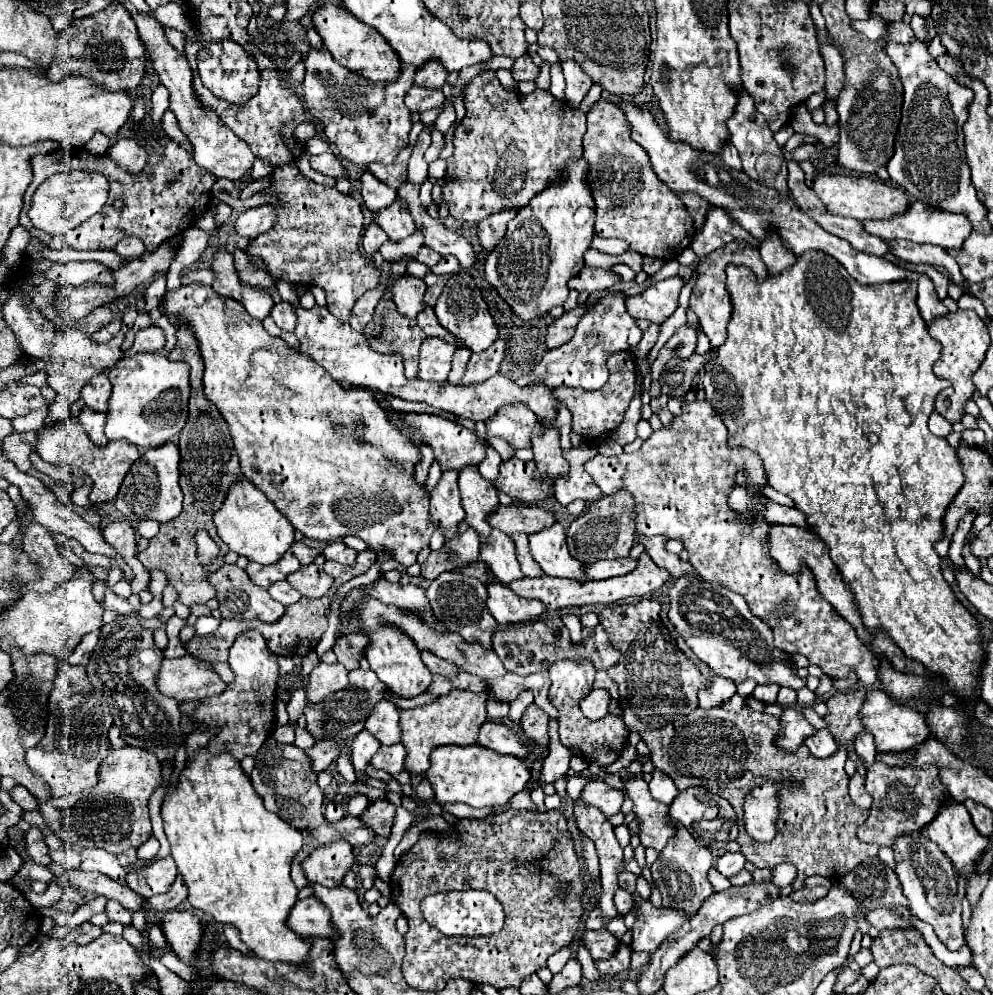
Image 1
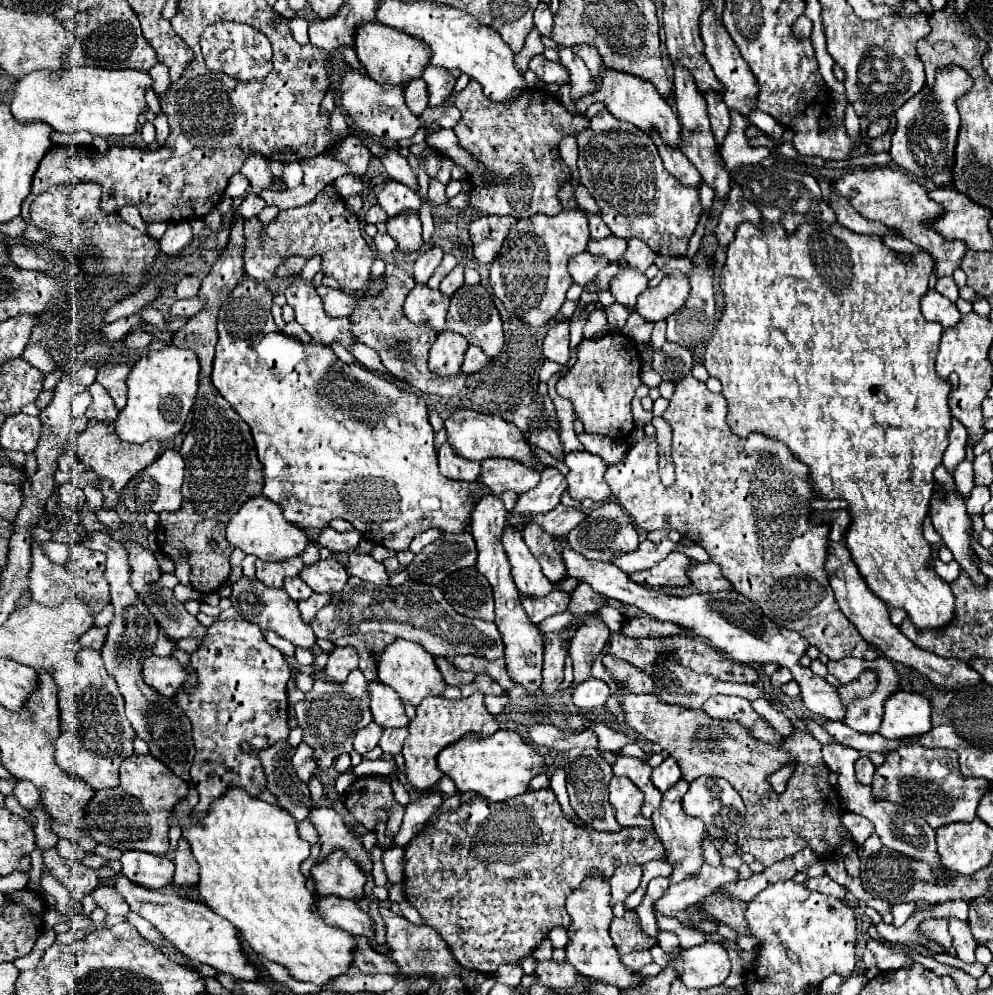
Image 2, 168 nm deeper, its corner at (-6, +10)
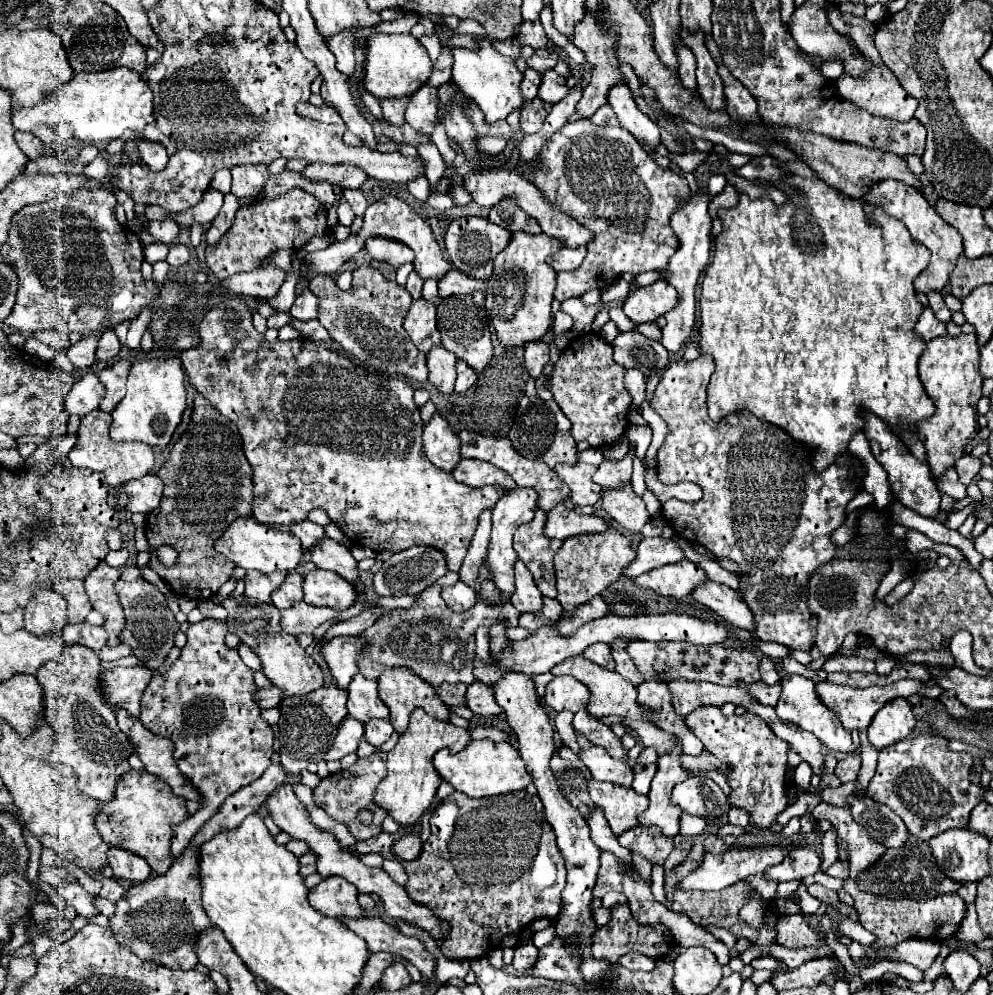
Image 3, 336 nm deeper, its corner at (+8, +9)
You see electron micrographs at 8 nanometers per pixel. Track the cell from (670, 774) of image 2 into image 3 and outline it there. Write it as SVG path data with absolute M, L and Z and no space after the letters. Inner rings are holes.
M652 763L652 765L644 767L640 773L636 773L636 779L634 779L634 783L632 783L632 789L634 789L636 793L640 793L640 795L648 795L648 791L650 791L650 781L654 779L654 775L656 775L656 763Z

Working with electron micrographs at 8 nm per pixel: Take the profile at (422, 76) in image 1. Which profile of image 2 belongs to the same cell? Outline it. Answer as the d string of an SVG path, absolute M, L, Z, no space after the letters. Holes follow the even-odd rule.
M428 66L422 74L426 86L428 86L428 106L440 106L446 102L446 98L452 94L454 90L454 76L446 70L438 70L436 66Z

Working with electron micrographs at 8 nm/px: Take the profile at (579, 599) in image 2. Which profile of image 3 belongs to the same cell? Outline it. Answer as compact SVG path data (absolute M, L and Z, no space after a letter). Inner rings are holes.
M608 527L602 533L576 535L564 539L562 547L554 555L554 569L558 579L556 599L562 605L562 613L572 613L580 605L588 603L594 595L602 593L610 583L614 583L620 577L622 567L626 567L634 557L636 551L632 549L628 537L616 531L614 527Z

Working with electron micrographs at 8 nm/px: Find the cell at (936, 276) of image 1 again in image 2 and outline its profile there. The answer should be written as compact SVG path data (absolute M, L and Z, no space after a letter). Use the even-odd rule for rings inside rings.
M938 278L936 290L938 290L942 296L950 298L950 302L956 302L956 300L960 298L960 294L958 294L958 286L954 284L952 278Z

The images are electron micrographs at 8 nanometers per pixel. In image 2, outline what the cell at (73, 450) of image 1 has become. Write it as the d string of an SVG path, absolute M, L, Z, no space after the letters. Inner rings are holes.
M88 420L88 428L70 446L76 448L80 462L84 462L100 478L112 480L112 486L116 492L120 492L134 474L150 466L150 462L154 462L154 458L158 458L158 454L162 452L162 444L158 440L148 440L146 444L122 442L114 430L114 422L106 424L106 422L96 422L96 420Z

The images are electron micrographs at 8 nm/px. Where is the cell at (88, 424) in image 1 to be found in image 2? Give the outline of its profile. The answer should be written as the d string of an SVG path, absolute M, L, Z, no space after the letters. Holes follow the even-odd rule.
M94 382L94 384L88 386L88 392L92 396L92 404L86 410L86 418L96 418L100 422L110 422L118 416L114 400L110 398L110 394L106 392L104 386Z

